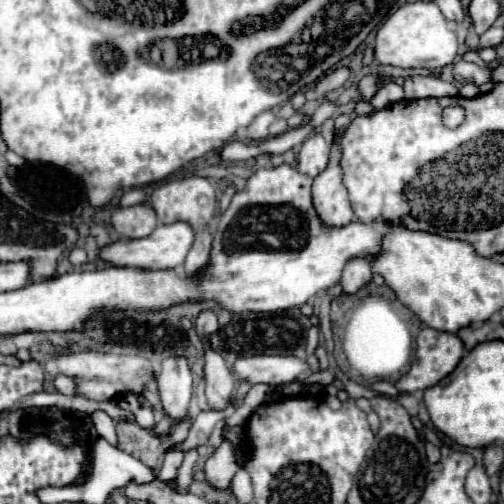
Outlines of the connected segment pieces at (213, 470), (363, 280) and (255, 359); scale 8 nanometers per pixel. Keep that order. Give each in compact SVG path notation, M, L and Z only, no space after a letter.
M221 443L203 465L205 481L213 489L227 489L231 485L231 479L235 477L237 469L239 469L237 447L231 447L227 443Z
M365 257L359 259L351 259L345 269L343 269L343 277L341 277L341 287L345 293L359 293L365 285L369 285L373 279L373 271L371 271L371 261Z
M253 355L237 359L231 371L239 381L249 381L251 385L283 385L307 373L307 363L285 355Z

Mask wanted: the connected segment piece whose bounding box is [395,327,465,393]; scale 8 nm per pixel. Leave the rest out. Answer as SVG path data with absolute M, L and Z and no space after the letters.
M423 327L417 337L415 361L407 375L403 375L395 387L403 393L425 391L447 377L465 355L465 345L455 333L435 331Z

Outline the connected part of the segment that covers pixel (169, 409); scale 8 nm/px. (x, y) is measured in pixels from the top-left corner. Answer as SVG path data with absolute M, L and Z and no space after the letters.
M183 357L163 359L157 373L157 385L165 413L175 419L183 419L187 415L193 393L193 375L189 361Z

